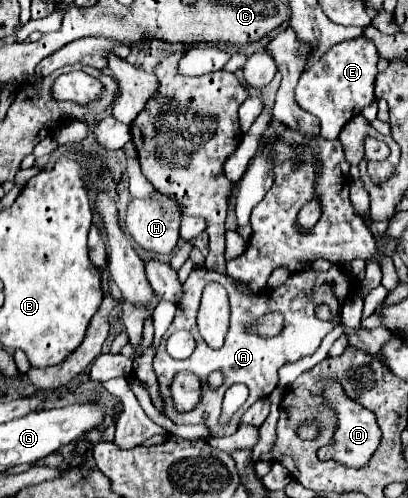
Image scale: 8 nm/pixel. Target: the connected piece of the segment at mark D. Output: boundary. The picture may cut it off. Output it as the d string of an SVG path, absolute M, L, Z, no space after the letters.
M325 378L323 382L325 382L325 390L321 392L323 404L327 404L331 410L335 410L337 428L335 428L331 444L319 448L317 456L321 460L335 460L335 462L339 462L343 466L349 466L349 468L363 468L363 466L369 464L373 452L381 444L381 430L379 430L379 424L375 420L375 414L371 410L367 410L365 406L361 406L359 402L351 400L337 380Z

